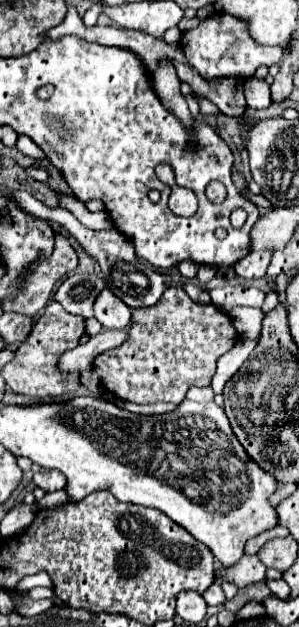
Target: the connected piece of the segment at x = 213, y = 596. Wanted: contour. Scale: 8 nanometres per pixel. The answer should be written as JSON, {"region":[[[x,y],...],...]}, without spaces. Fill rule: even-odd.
{"region":[[[214,582],[202,596],[204,596],[204,600],[206,600],[210,606],[218,606],[218,604],[224,602],[224,590],[220,588],[218,582]]]}

